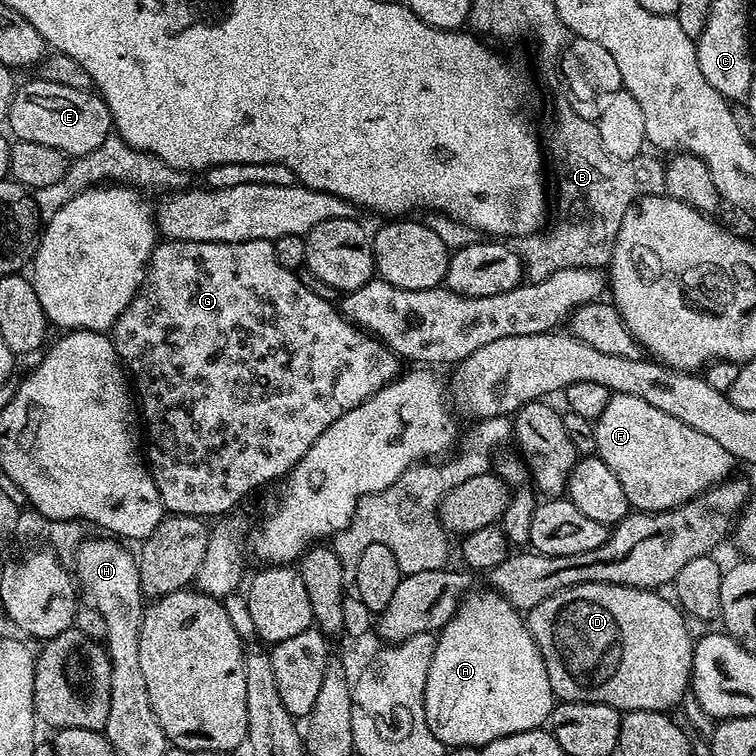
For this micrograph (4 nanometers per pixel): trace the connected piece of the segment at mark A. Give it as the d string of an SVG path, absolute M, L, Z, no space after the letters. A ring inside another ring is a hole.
M487 591L480 592L477 596L475 594L469 595L461 603L459 612L453 616L448 625L440 629L435 637L434 647L432 648L432 661L428 663L428 677L424 683L424 717L426 718L426 726L434 734L434 738L438 738L438 742L442 742L449 749L481 749L484 745L494 742L498 738L506 738L510 734L518 734L526 730L534 730L535 728L544 728L549 723L554 707L550 678L546 674L546 662L542 662L542 654L534 642L532 631L528 629L525 617L517 612L514 606L510 606L510 602L506 602L506 598L502 598L496 591Z

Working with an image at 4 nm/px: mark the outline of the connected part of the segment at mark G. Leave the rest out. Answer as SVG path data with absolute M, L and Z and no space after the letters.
M164 240L157 243L156 249L152 252L151 258L148 260L148 271L144 273L144 281L140 283L140 288L136 292L136 296L128 306L121 312L121 316L117 318L115 324L110 329L112 345L116 347L116 352L126 369L127 375L130 377L131 383L134 385L134 396L138 401L139 411L142 413L142 428L146 433L146 463L152 473L154 482L158 486L158 494L162 498L165 509L169 513L177 516L198 516L201 518L223 517L225 514L231 513L255 488L260 488L263 484L268 484L271 480L287 477L291 473L293 466L299 462L306 454L306 450L310 450L310 446L318 439L322 433L327 430L334 422L338 422L338 418L342 418L342 414L346 414L354 406L358 406L362 402L366 402L366 398L370 398L378 390L382 390L382 386L386 386L402 372L402 361L396 353L374 336L368 335L362 328L350 323L343 312L339 311L337 305L333 301L319 297L318 294L311 291L306 284L303 283L293 269L282 266L282 262L278 262L278 254L276 253L275 243L271 240L251 240L250 242L190 242L189 240Z

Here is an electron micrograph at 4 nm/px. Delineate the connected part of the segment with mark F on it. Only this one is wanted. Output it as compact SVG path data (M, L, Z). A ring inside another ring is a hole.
M613 394L594 423L596 455L614 470L614 478L618 478L635 511L665 512L677 508L733 475L732 455L714 438L694 430L694 426L686 426L686 422L678 422L678 418L658 410L658 406L634 398L634 394Z

